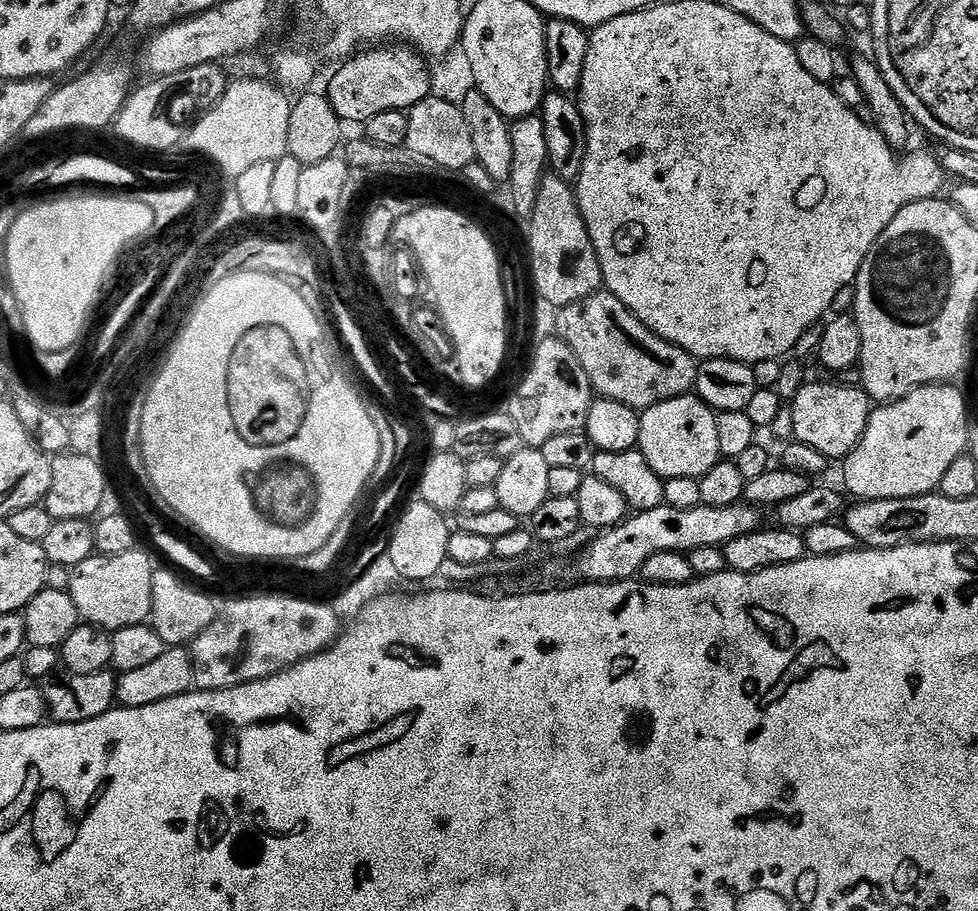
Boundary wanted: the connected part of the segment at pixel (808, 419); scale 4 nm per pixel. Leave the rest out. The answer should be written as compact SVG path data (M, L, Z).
M835 382L808 384L798 389L792 400L792 432L796 435L793 437L806 446L814 446L829 461L840 462L856 449L862 434L866 434L873 411L874 401L863 387L851 388Z

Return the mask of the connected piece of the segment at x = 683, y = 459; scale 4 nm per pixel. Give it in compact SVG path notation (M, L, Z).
M689 394L655 404L640 412L640 452L665 480L670 478L701 478L722 457L718 450L716 412L699 396Z

